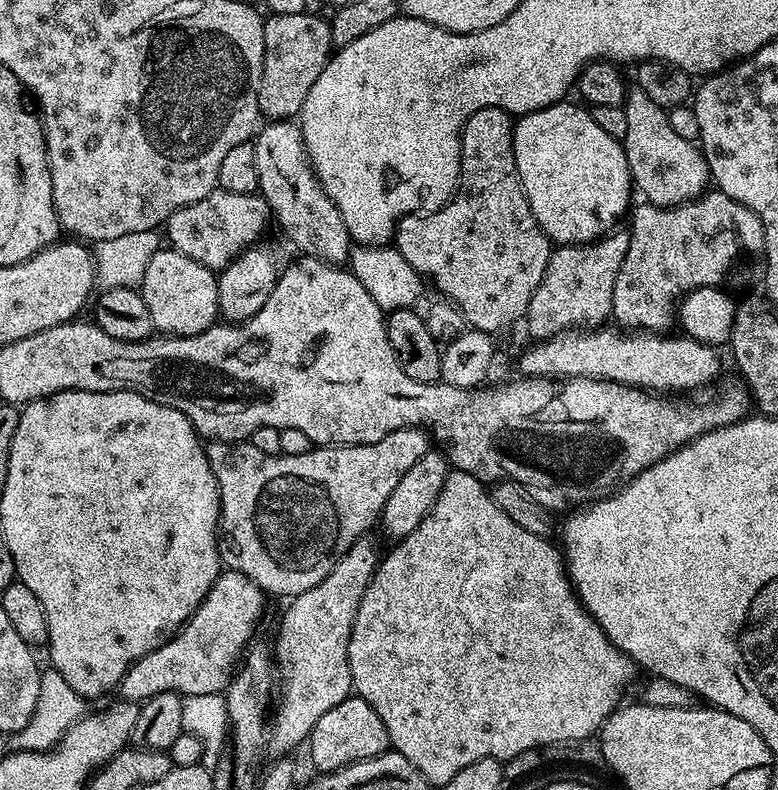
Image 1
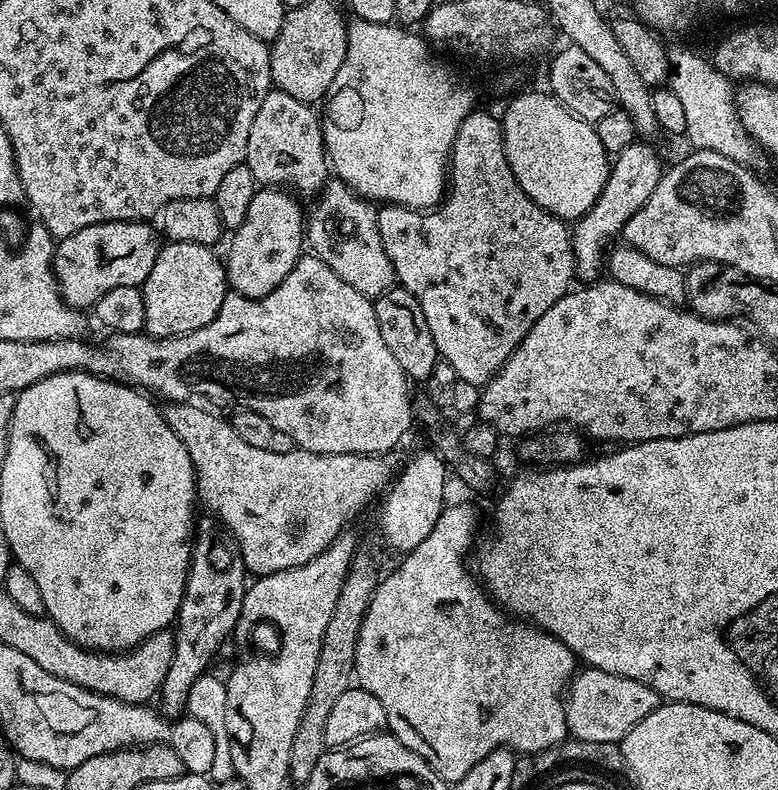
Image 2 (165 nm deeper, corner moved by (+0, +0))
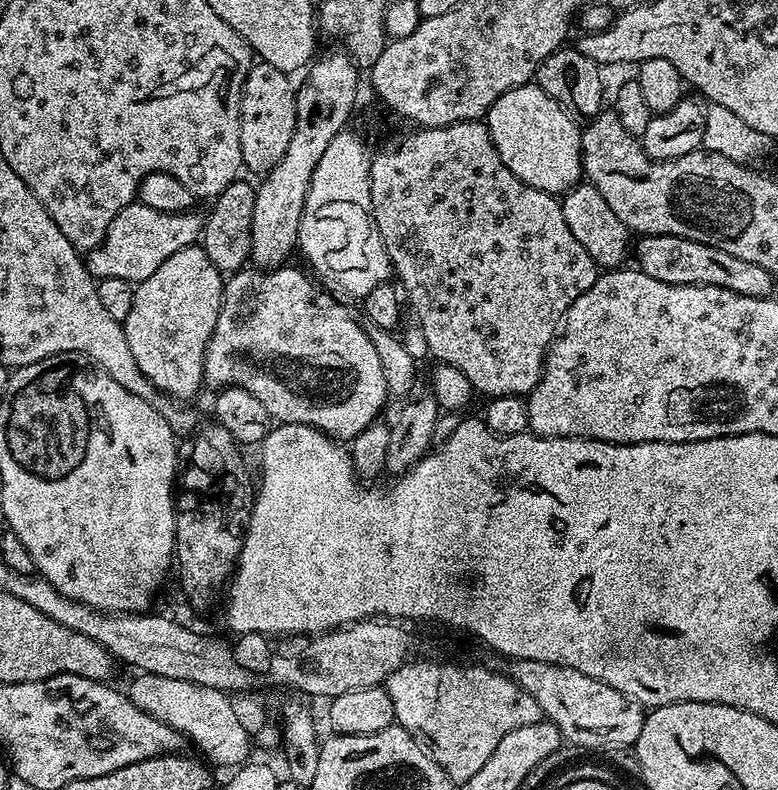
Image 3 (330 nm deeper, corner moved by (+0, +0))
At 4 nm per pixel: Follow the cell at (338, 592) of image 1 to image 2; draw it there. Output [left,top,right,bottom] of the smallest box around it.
[380,450,450,554]

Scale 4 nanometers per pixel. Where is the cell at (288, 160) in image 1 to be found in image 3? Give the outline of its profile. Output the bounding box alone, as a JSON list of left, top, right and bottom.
[239,61,297,176]

